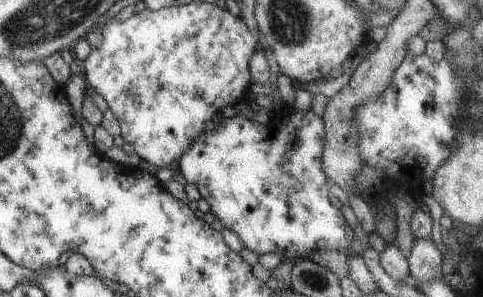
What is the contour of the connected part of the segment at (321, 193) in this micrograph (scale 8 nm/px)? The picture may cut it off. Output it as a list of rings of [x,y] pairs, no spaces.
[[[284,105],[279,112],[275,112],[272,120],[268,124],[261,124],[255,120],[249,120],[241,114],[231,118],[224,118],[215,123],[212,131],[201,132],[194,140],[193,143],[180,155],[180,171],[188,183],[193,183],[200,191],[203,198],[207,200],[210,205],[212,213],[214,213],[222,223],[223,227],[228,227],[231,231],[235,231],[244,247],[251,249],[261,257],[267,252],[278,252],[282,255],[283,261],[286,259],[307,259],[305,253],[315,250],[337,250],[338,252],[345,252],[349,257],[355,255],[351,250],[351,243],[355,239],[353,228],[347,224],[341,209],[333,206],[329,200],[329,183],[327,182],[326,173],[323,171],[321,165],[322,153],[324,150],[324,137],[326,134],[326,124],[323,118],[317,116],[312,110],[299,111],[293,105]]]

